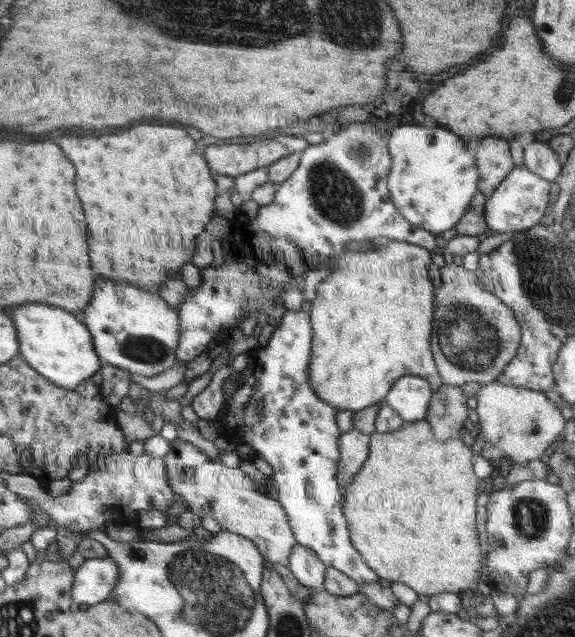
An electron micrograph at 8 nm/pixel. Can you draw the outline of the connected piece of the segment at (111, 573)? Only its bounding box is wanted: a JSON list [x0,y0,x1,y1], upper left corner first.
[71,556,119,608]

